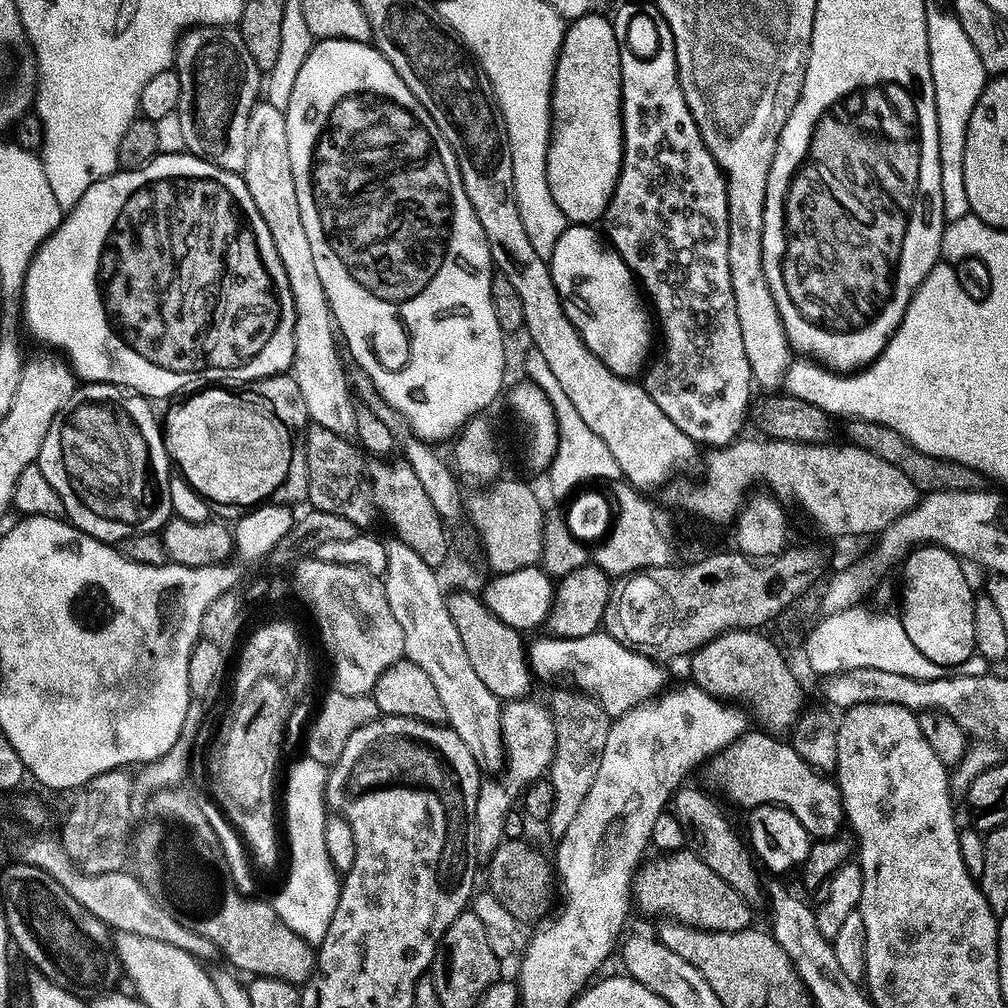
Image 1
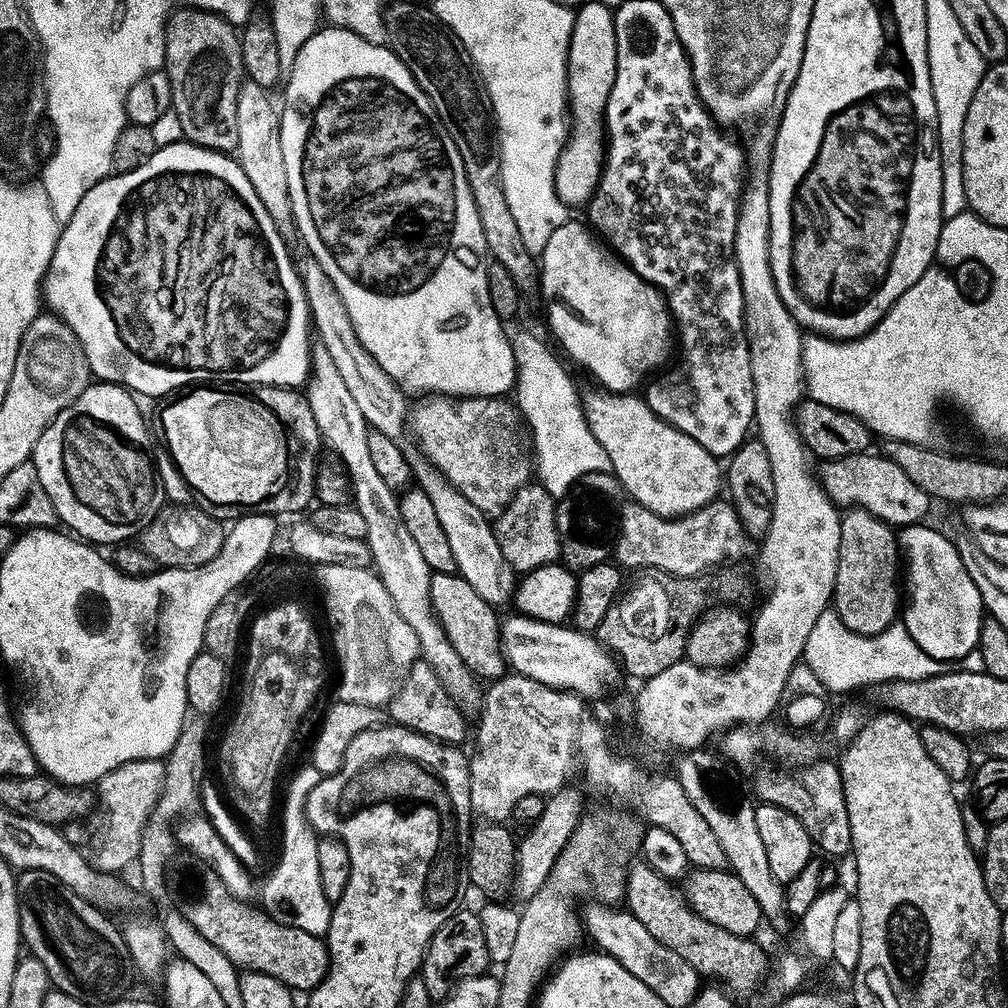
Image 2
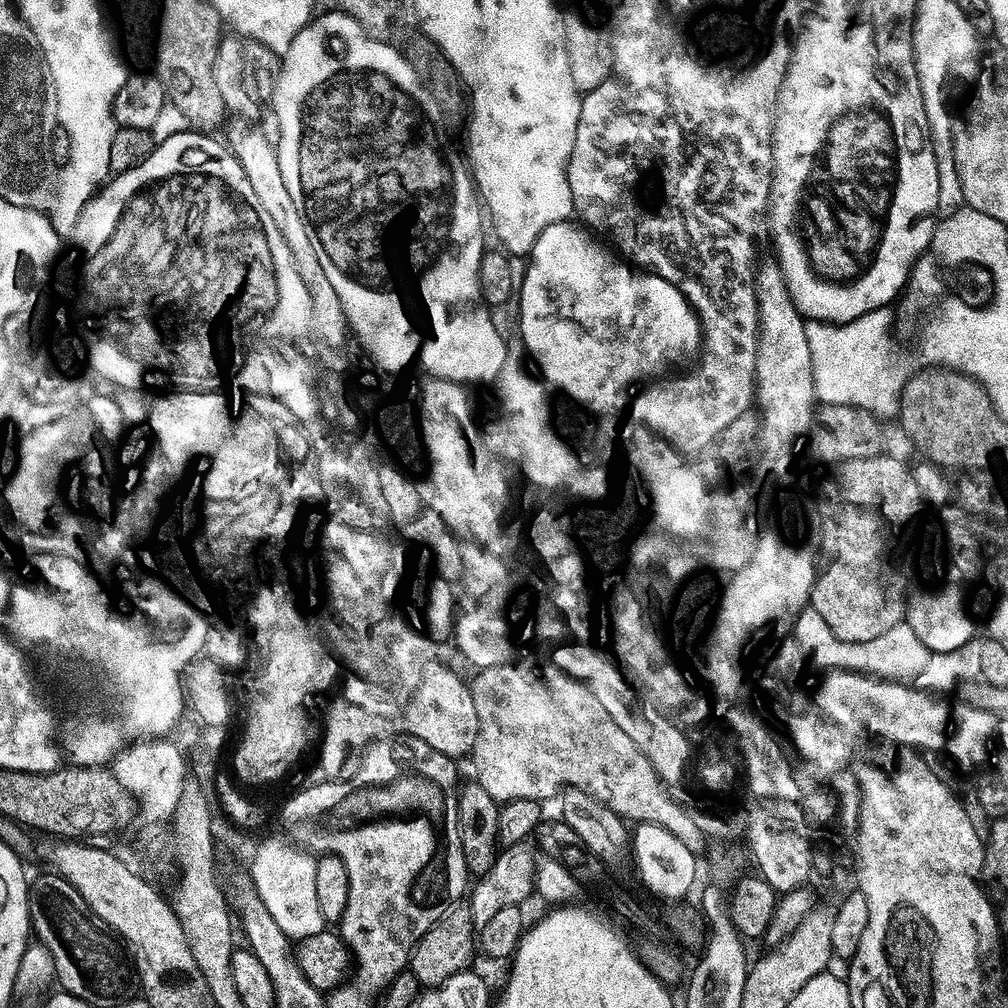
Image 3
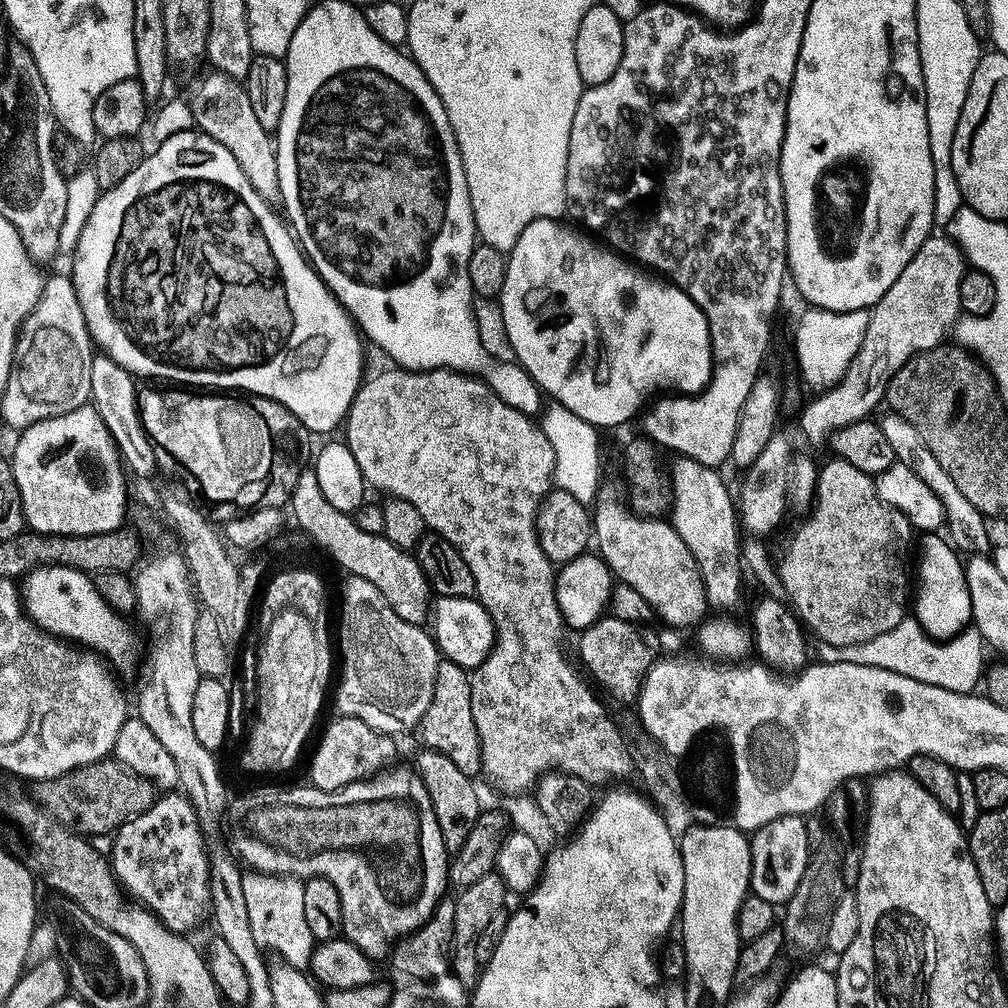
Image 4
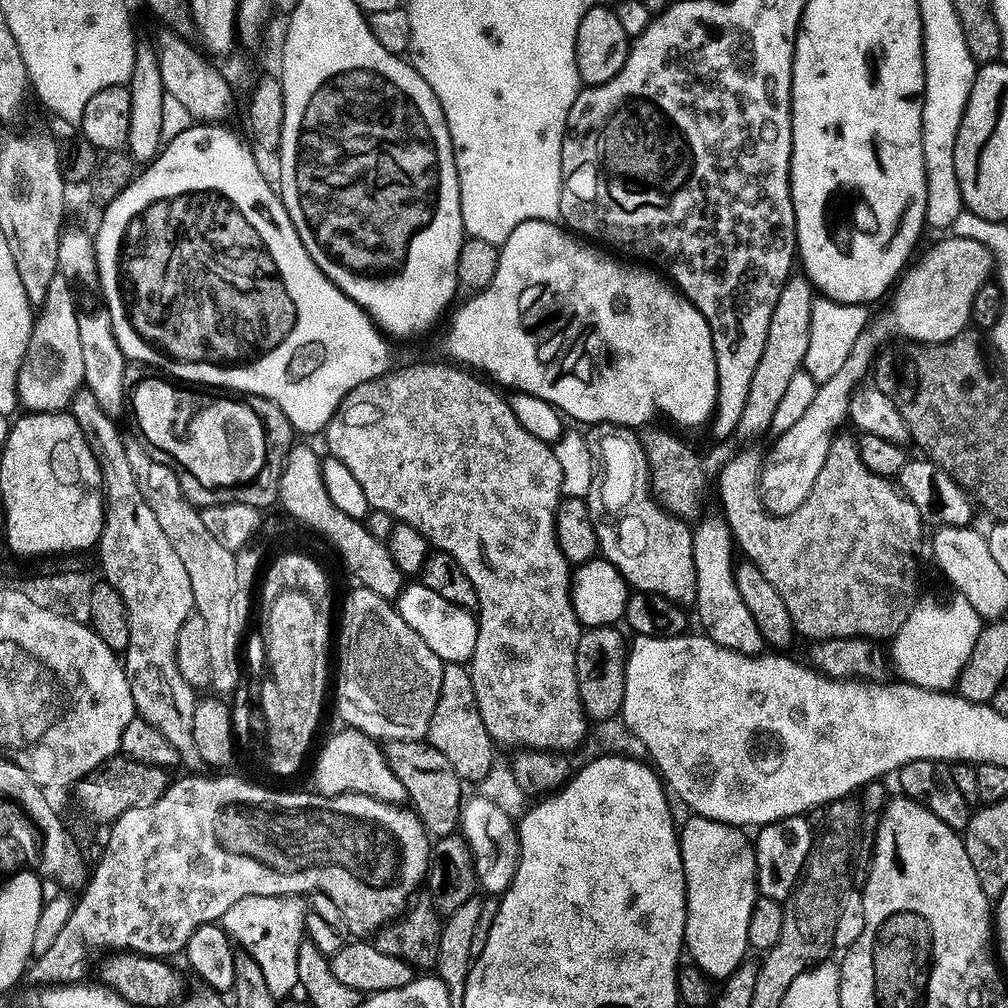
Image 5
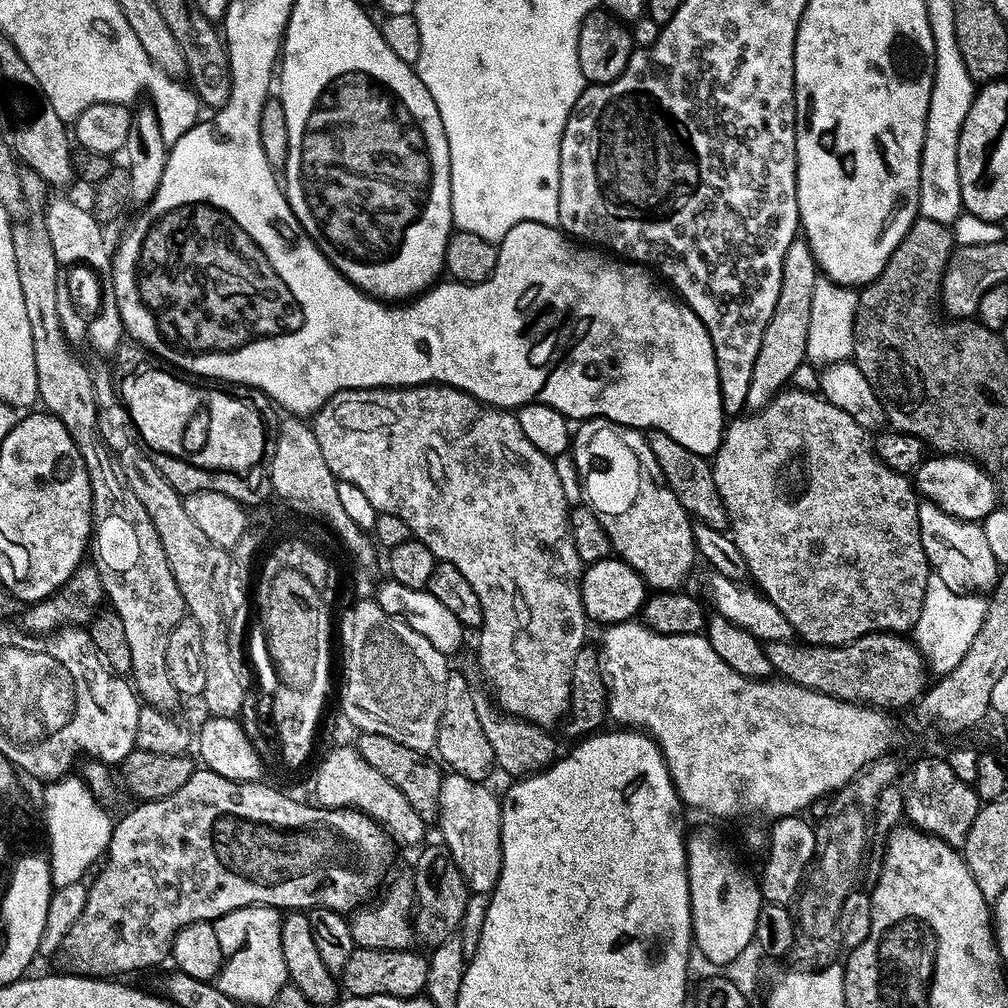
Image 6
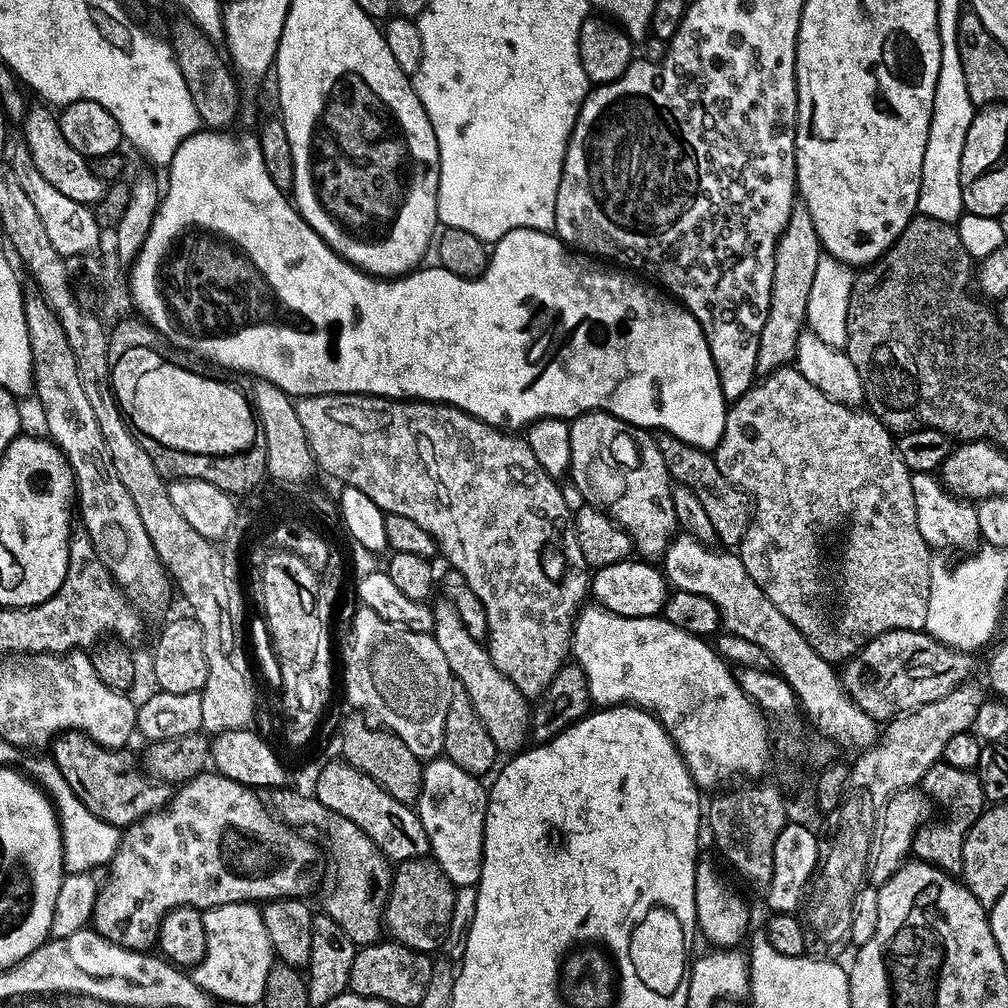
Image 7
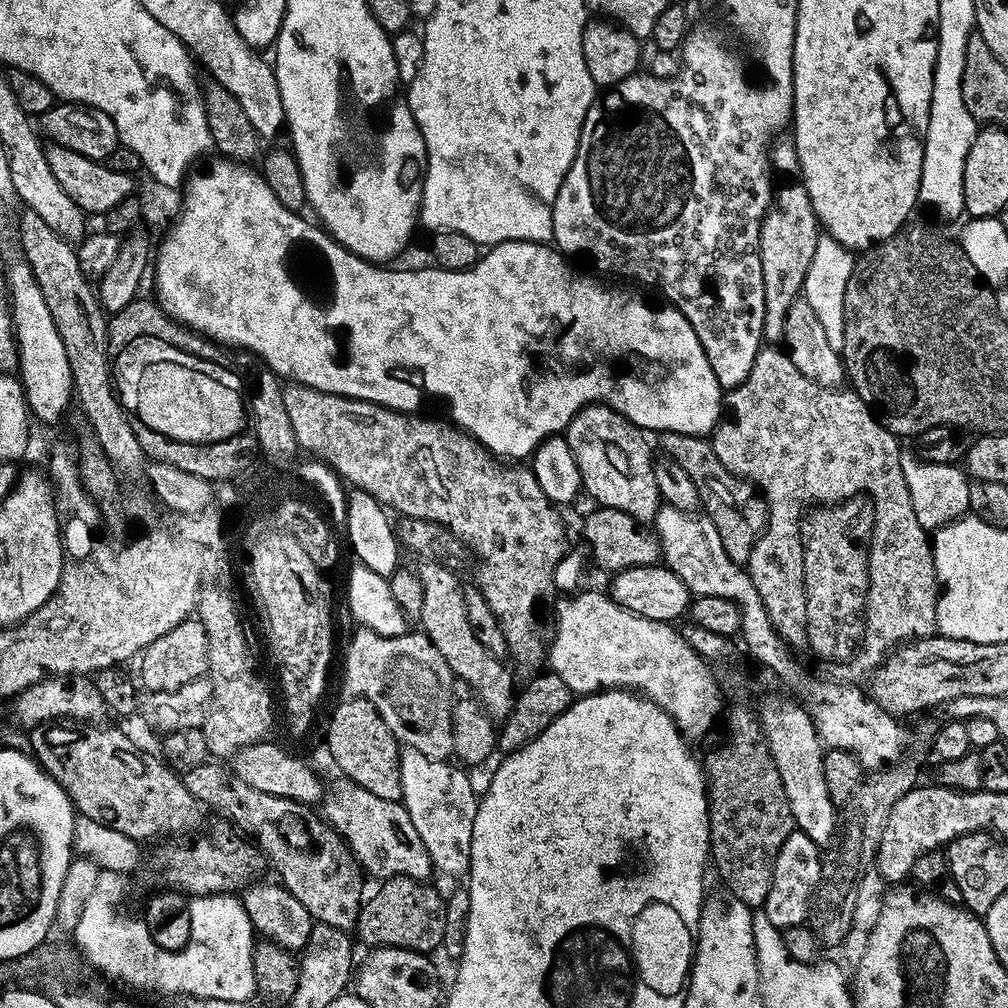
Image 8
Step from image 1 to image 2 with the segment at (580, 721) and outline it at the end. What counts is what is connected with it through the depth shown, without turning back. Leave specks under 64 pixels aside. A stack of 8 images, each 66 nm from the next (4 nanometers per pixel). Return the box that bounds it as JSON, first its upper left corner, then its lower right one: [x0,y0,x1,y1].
[514,786,586,902]

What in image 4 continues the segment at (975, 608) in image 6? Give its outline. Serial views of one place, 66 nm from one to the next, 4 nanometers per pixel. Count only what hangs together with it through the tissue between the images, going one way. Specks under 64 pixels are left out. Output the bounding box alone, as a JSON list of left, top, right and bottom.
[819,618,986,695]

